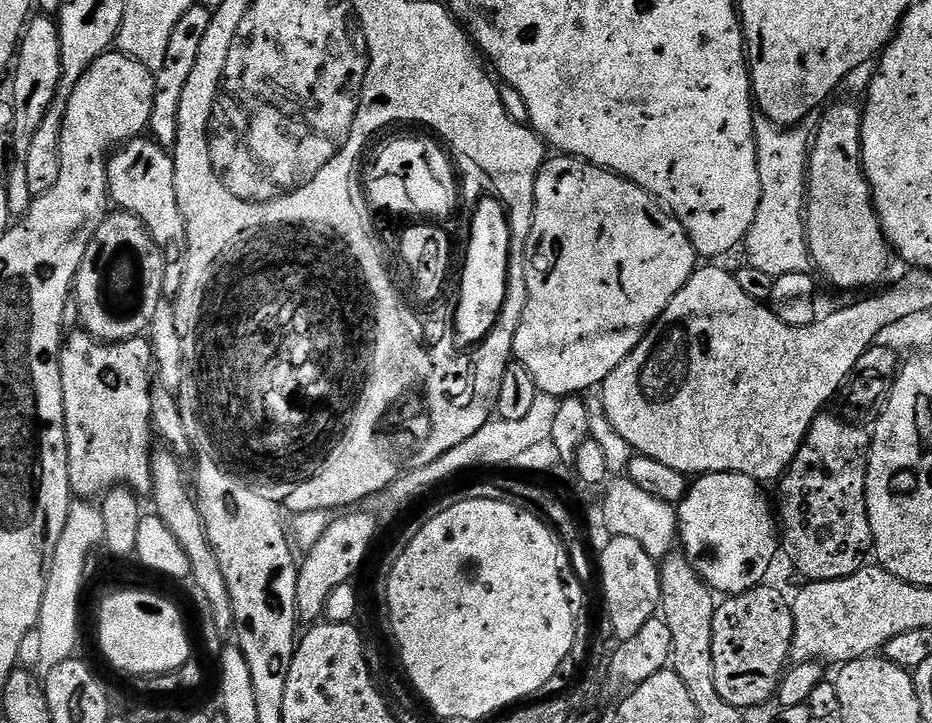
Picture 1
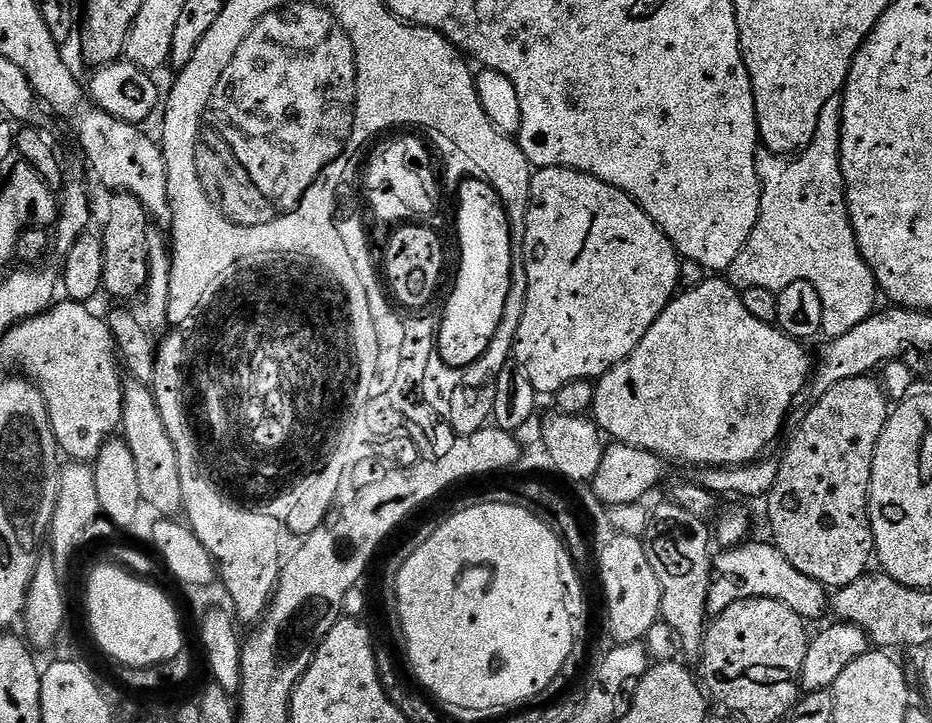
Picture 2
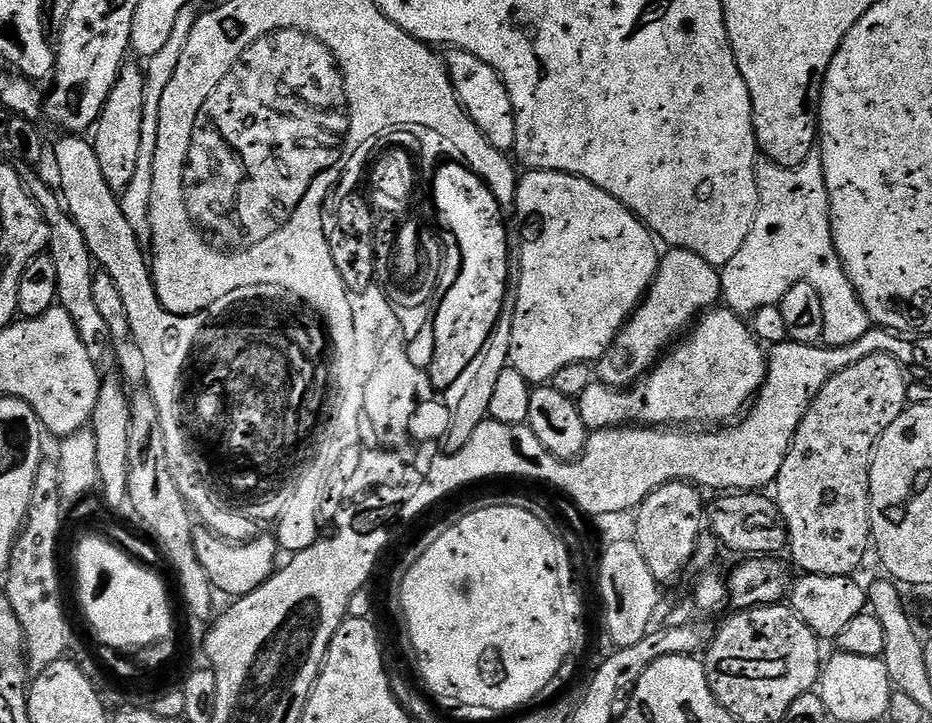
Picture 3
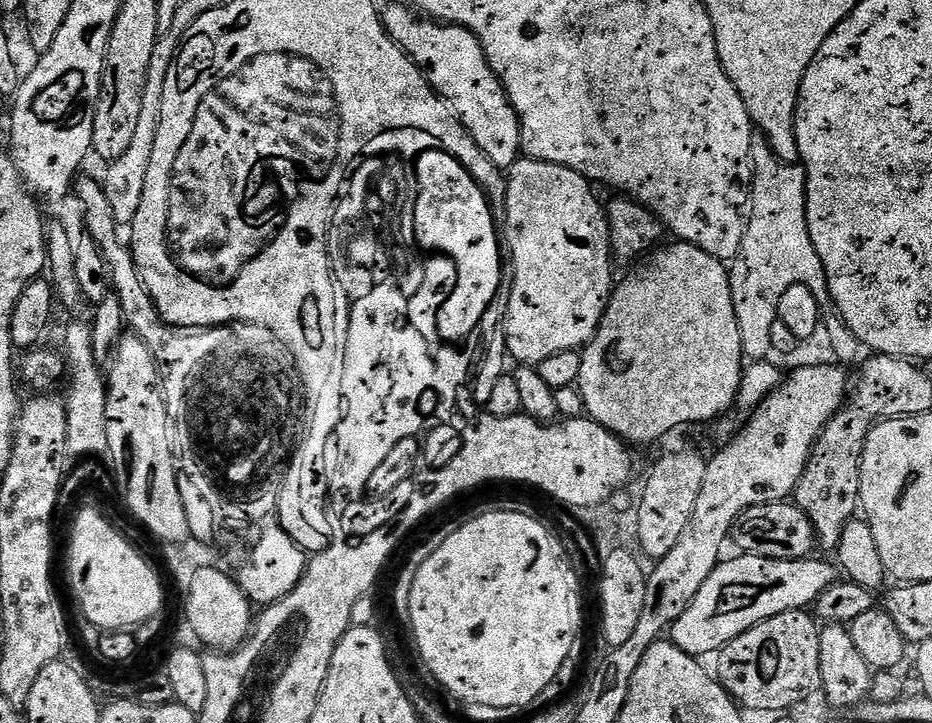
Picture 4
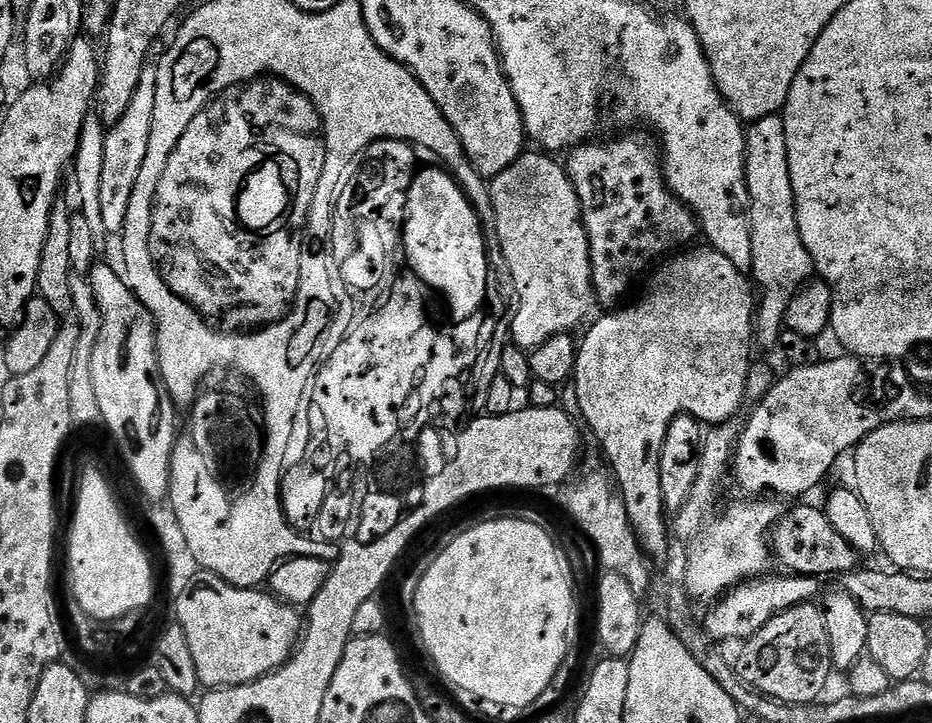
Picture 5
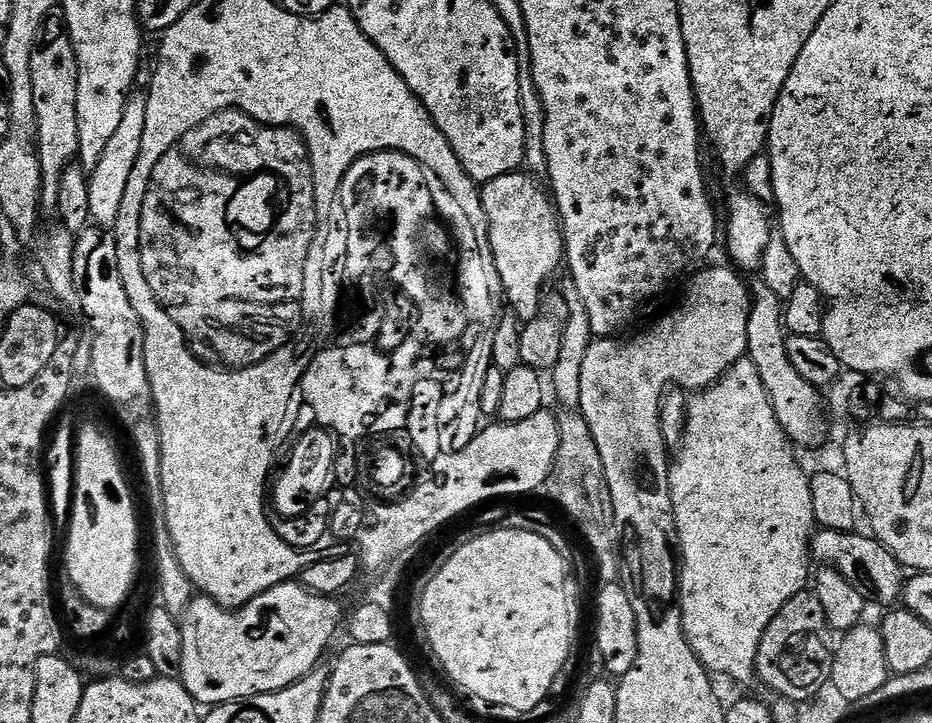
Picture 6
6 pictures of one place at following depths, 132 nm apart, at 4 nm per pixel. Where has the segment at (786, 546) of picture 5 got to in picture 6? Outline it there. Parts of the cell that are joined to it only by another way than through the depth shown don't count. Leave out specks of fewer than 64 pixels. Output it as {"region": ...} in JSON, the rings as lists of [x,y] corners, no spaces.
{"region":[[[820,528],[813,535],[810,556],[815,563],[817,560],[817,565],[841,572],[846,582],[850,582],[850,586],[854,586],[854,590],[858,590],[858,594],[862,594],[865,601],[872,603],[873,600],[876,604],[892,606],[901,599],[906,579],[905,569],[894,558],[894,554],[890,554],[886,545],[881,544],[871,534],[863,536],[860,530],[839,532]]]}

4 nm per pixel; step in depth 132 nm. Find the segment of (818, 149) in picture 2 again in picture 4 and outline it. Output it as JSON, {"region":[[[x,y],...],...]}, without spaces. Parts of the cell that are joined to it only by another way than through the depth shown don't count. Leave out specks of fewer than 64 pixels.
{"region":[[[753,135],[750,215],[742,246],[736,259],[731,261],[728,274],[734,294],[734,314],[738,314],[738,330],[742,334],[742,350],[749,361],[769,359],[770,330],[778,314],[778,301],[790,286],[805,284],[820,298],[822,328],[825,333],[828,331],[832,352],[837,356],[833,357],[841,365],[855,365],[866,349],[840,317],[828,289],[822,258],[818,258],[818,250],[814,250],[814,242],[810,242],[810,226],[806,222],[806,174],[799,163],[787,164],[780,156],[783,155],[772,147],[769,137]]]}

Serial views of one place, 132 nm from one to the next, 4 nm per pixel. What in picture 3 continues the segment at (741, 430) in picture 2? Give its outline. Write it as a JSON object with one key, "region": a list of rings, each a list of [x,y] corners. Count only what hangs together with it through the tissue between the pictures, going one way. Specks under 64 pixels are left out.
{"region":[[[713,306],[693,323],[679,343],[661,355],[654,368],[631,387],[594,382],[582,390],[578,405],[589,433],[621,426],[724,426],[735,421],[751,405],[760,393],[767,373],[765,345],[756,339],[751,327],[727,306]]]}

